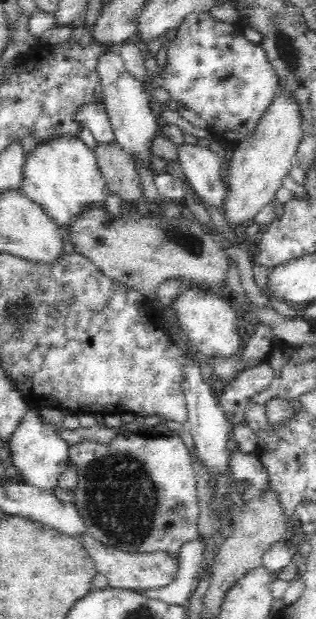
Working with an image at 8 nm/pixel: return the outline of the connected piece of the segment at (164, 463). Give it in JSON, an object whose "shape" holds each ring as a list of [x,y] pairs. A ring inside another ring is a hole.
{"shape":[[[121,432],[108,445],[95,441],[70,445],[68,455],[70,466],[76,467],[78,473],[74,503],[83,517],[87,534],[95,541],[123,552],[165,550],[177,557],[182,544],[201,538],[197,530],[199,505],[196,469],[193,468],[192,455],[181,438]]]}

